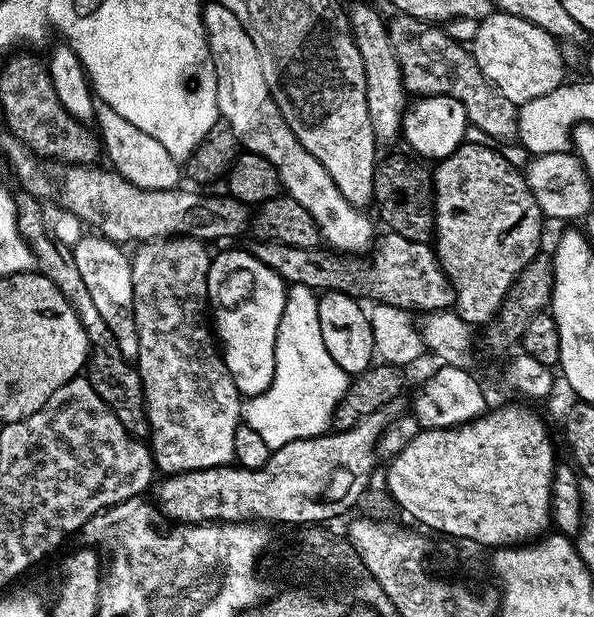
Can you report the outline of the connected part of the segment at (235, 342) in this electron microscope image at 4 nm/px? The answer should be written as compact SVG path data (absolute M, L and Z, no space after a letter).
M248 250L223 251L214 254L207 276L208 304L213 314L213 325L218 337L223 361L234 377L240 396L255 397L263 394L272 385L276 371L276 333L286 301L287 284L272 268L266 267Z

